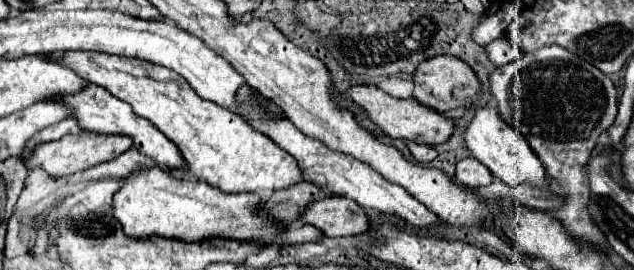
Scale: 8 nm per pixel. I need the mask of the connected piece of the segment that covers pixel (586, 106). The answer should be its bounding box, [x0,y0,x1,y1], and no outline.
[489,46,617,250]

